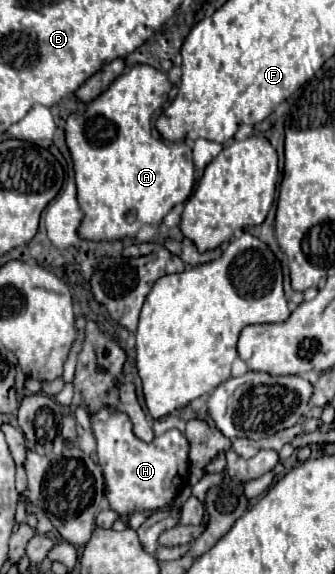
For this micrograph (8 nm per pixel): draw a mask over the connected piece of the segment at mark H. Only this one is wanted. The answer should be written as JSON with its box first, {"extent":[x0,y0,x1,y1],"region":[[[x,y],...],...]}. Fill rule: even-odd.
{"extent":[91,410,189,516],"region":[[[107,410],[91,416],[91,426],[97,440],[99,466],[107,482],[109,506],[121,514],[131,516],[141,510],[155,510],[175,500],[179,490],[187,484],[189,476],[189,442],[179,430],[169,430],[153,442],[141,442],[133,434],[129,416],[121,410]]]}

